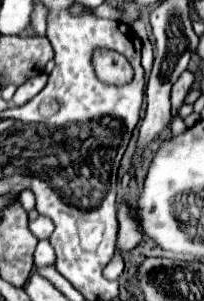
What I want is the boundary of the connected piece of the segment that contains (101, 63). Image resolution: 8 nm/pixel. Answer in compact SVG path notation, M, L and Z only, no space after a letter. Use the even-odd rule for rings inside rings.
M109 50L95 52L93 66L97 76L109 84L125 84L133 78L133 70L129 62L117 52L109 52Z

